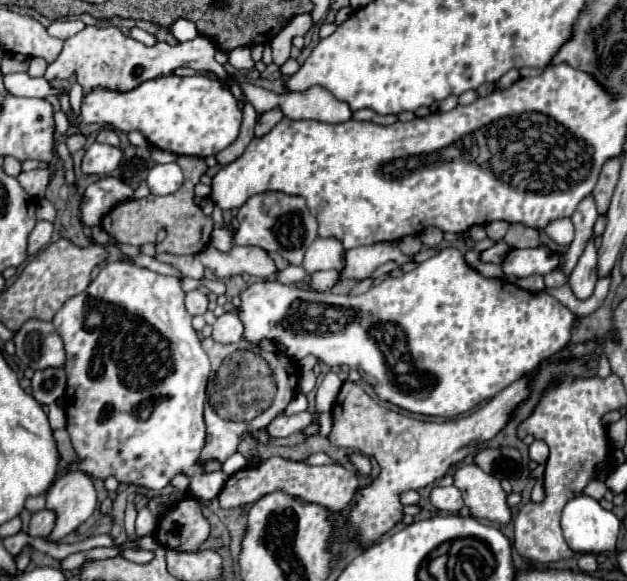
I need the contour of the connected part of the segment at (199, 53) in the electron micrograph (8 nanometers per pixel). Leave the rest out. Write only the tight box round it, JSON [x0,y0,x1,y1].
[45,25,227,91]

